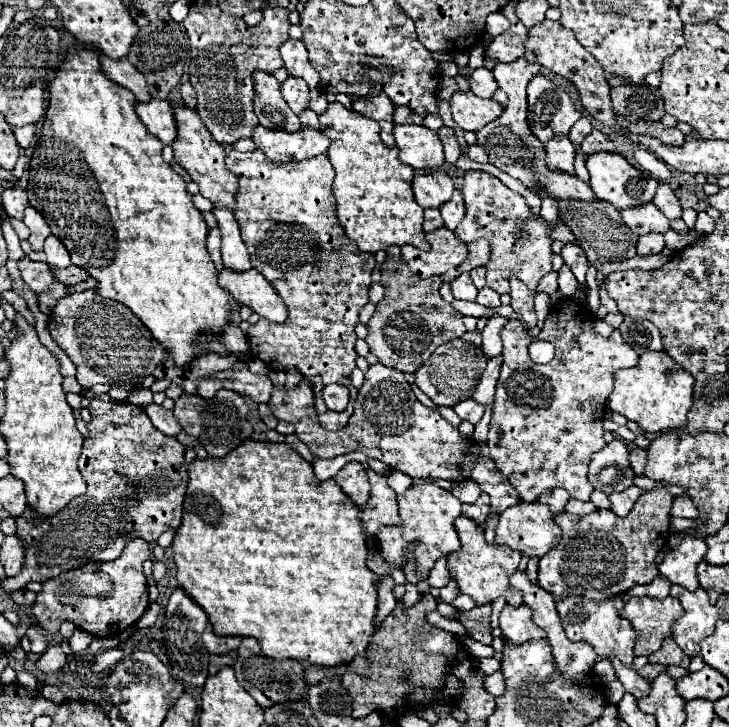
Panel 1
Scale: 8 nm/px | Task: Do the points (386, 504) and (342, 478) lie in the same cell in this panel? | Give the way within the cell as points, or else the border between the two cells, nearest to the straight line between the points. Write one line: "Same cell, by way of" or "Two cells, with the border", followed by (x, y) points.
Two cells, with the border (362, 508), (366, 505), (366, 502), (369, 500), (371, 492), (371, 486), (367, 477), (366, 470)

